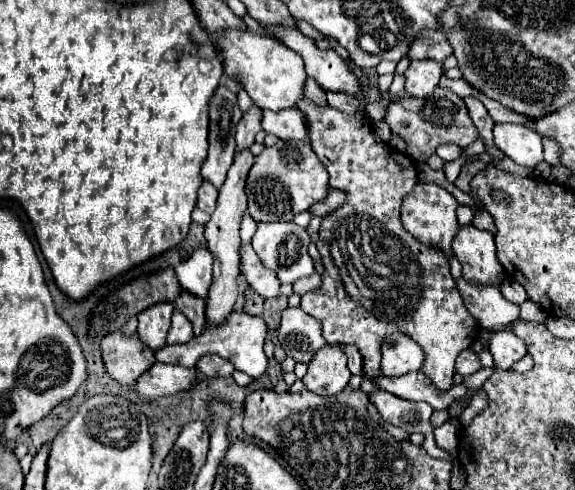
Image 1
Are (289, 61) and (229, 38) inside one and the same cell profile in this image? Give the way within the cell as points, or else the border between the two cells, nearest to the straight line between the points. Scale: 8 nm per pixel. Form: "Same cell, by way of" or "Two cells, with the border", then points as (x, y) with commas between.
Same cell, by way of (275, 68), (259, 60)

